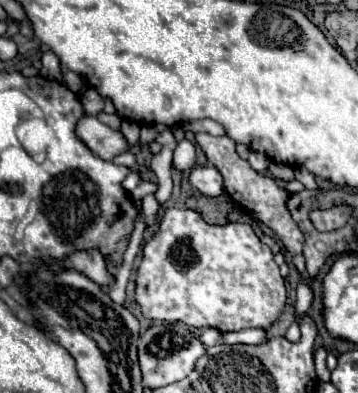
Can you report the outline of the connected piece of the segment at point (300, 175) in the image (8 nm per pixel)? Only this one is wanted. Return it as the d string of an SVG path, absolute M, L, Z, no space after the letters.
M300 166L294 169L295 178L300 181L306 189L319 189L315 176L305 167Z

